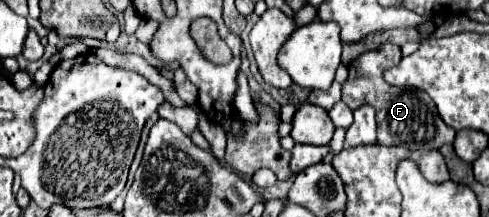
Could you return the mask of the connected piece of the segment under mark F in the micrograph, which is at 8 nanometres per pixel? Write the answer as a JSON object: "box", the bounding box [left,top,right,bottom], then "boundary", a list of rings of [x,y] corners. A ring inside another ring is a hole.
{"box":[342,43,456,149],"boundary":[[[382,43],[380,47],[356,57],[348,65],[350,75],[342,85],[342,101],[350,109],[358,109],[362,103],[368,103],[376,109],[380,145],[402,145],[408,149],[440,149],[442,145],[452,143],[456,131],[440,119],[436,105],[428,93],[396,87],[384,81],[384,71],[392,65],[398,65],[400,59],[400,47],[392,43]]]}

